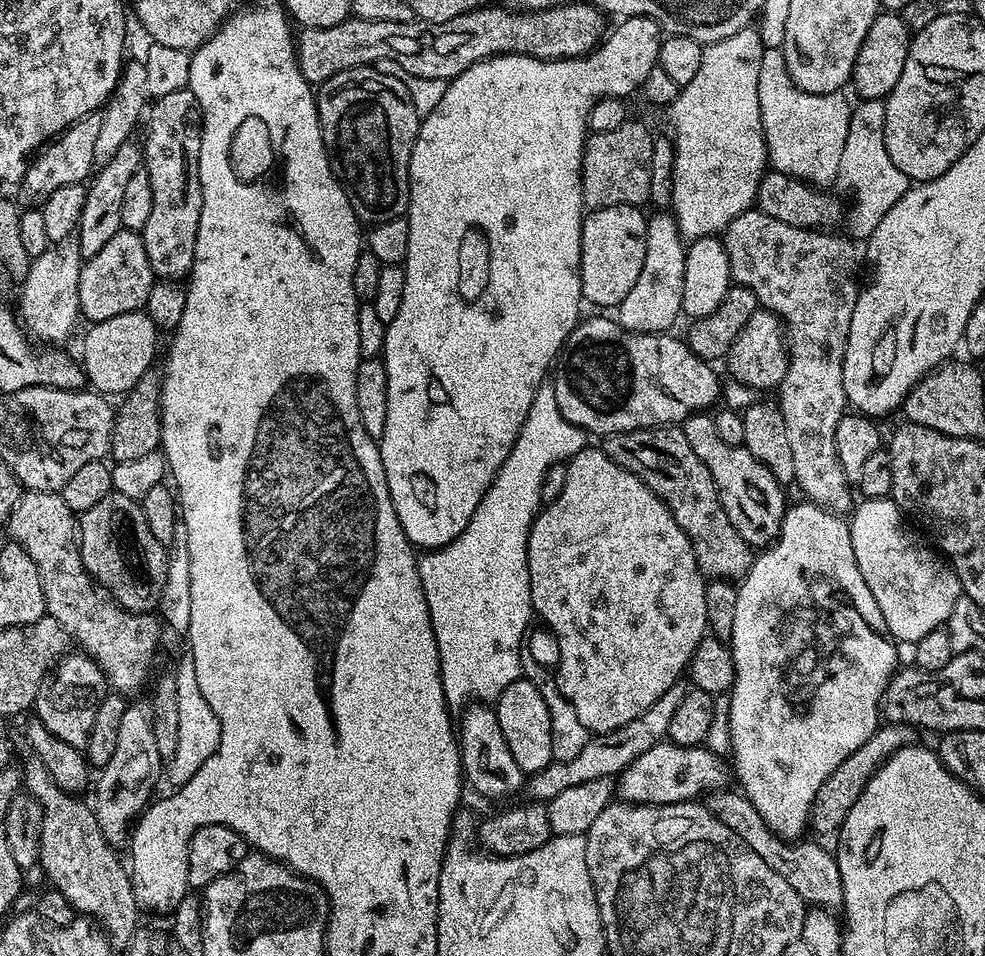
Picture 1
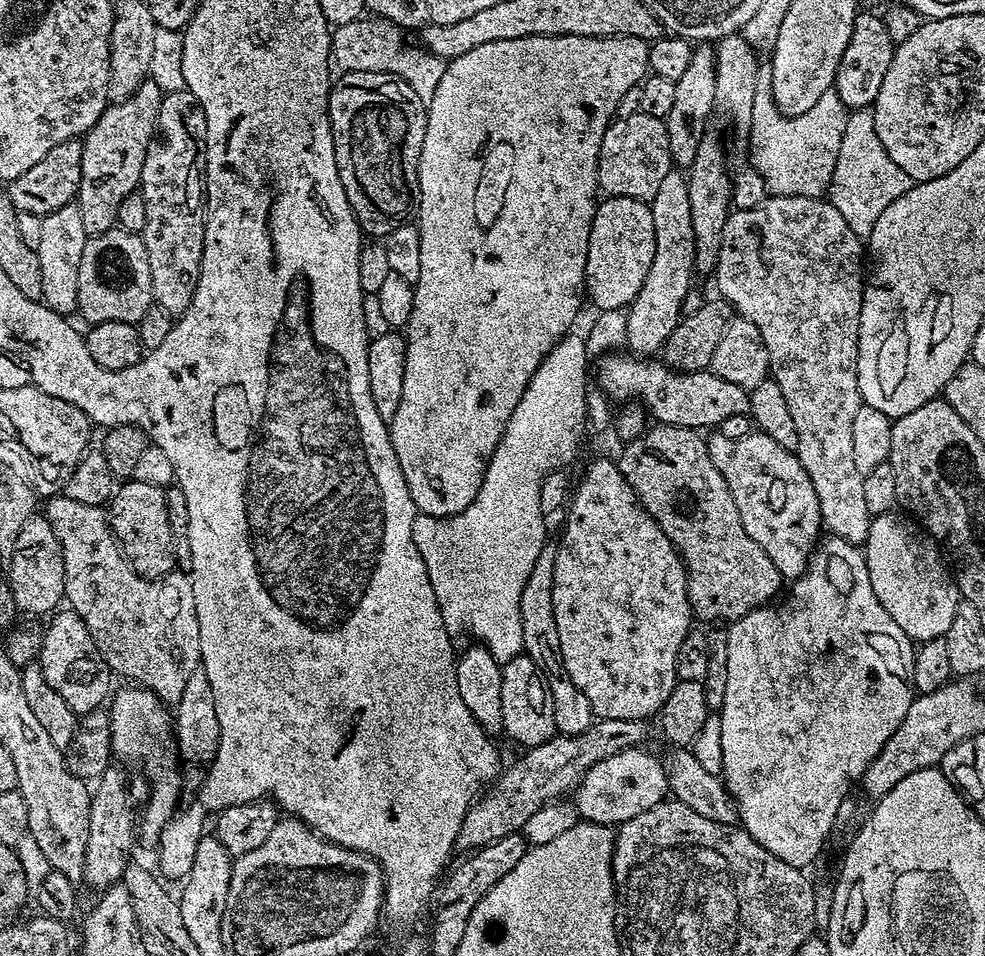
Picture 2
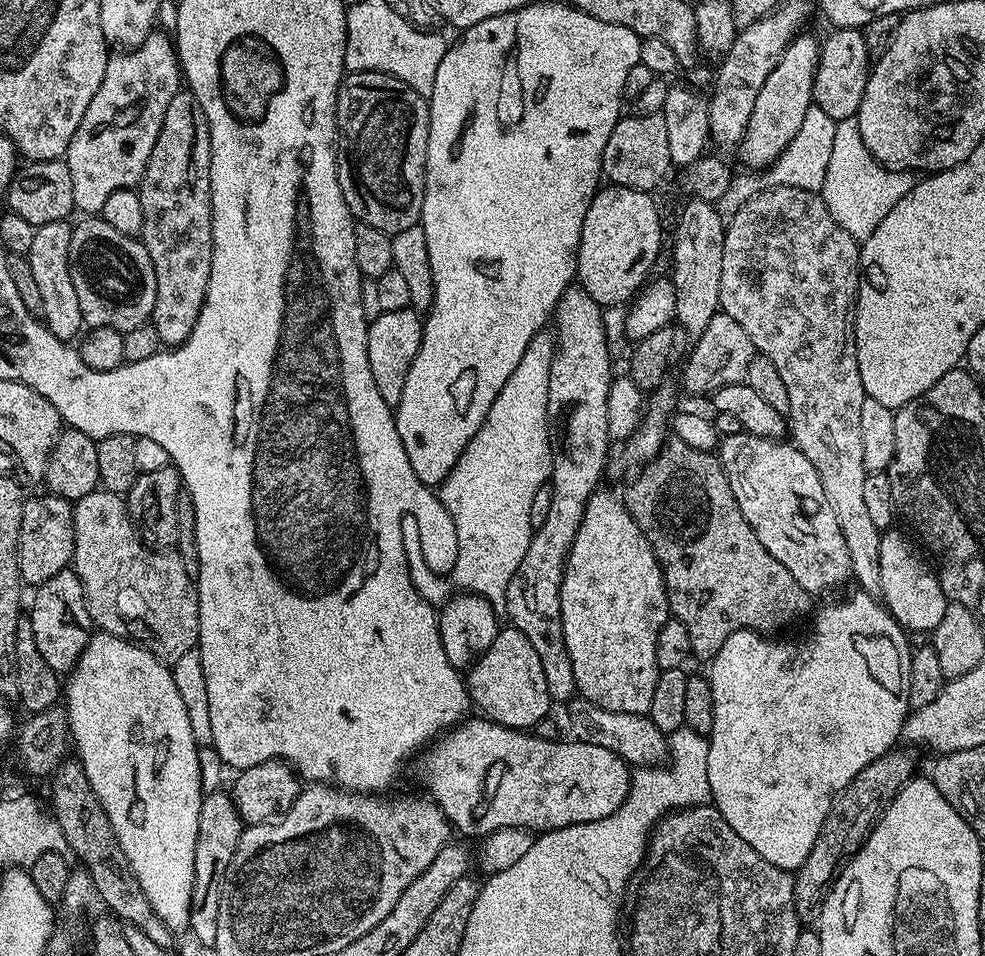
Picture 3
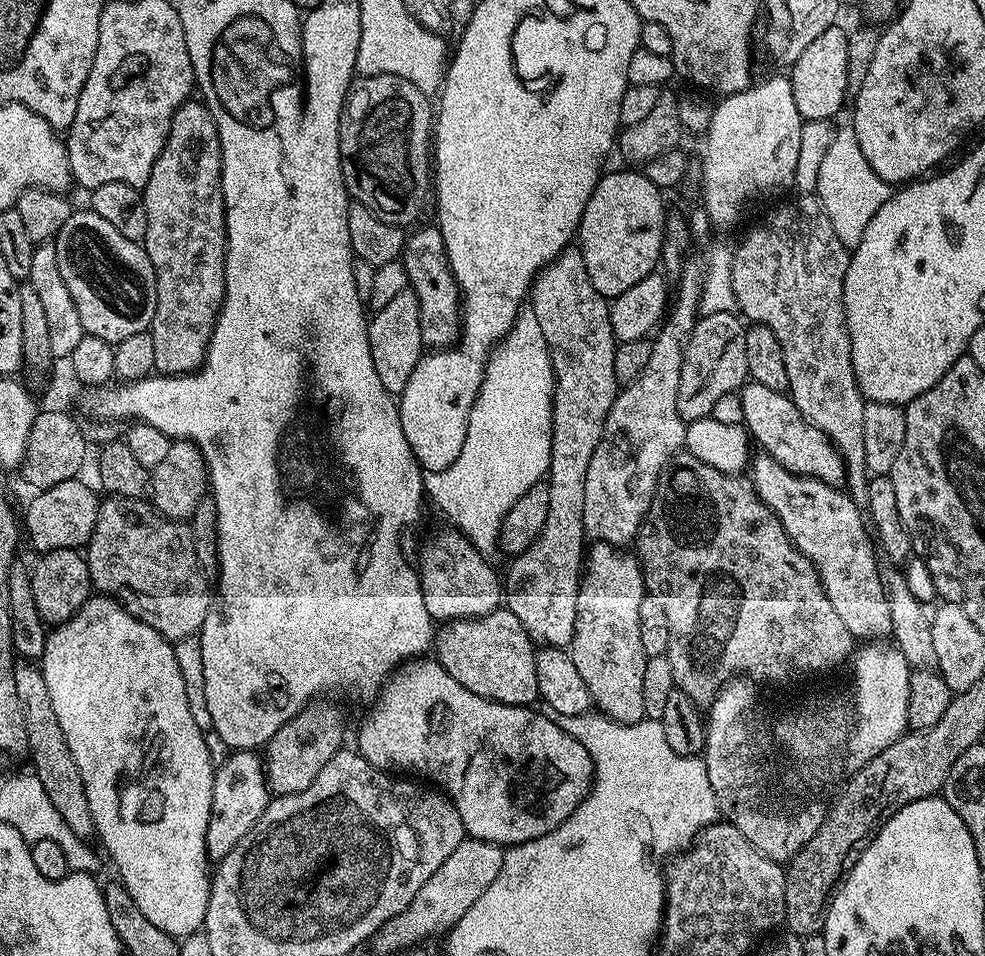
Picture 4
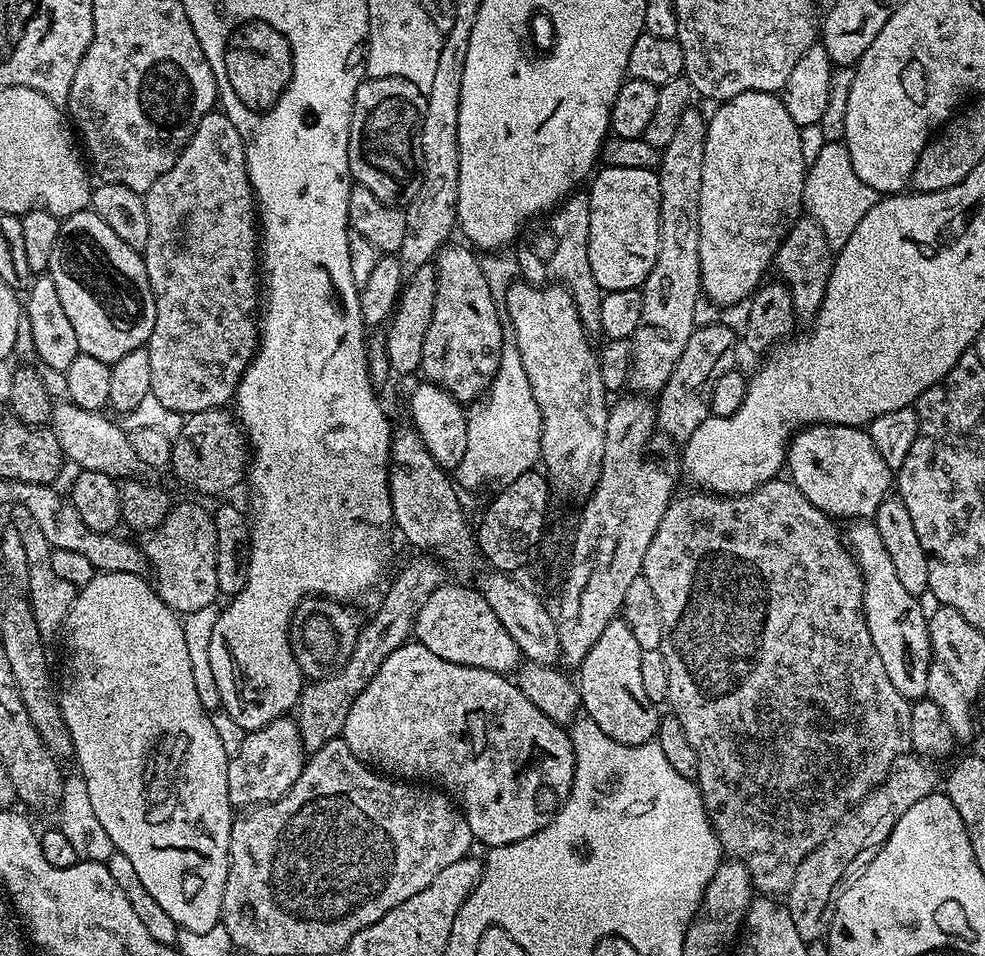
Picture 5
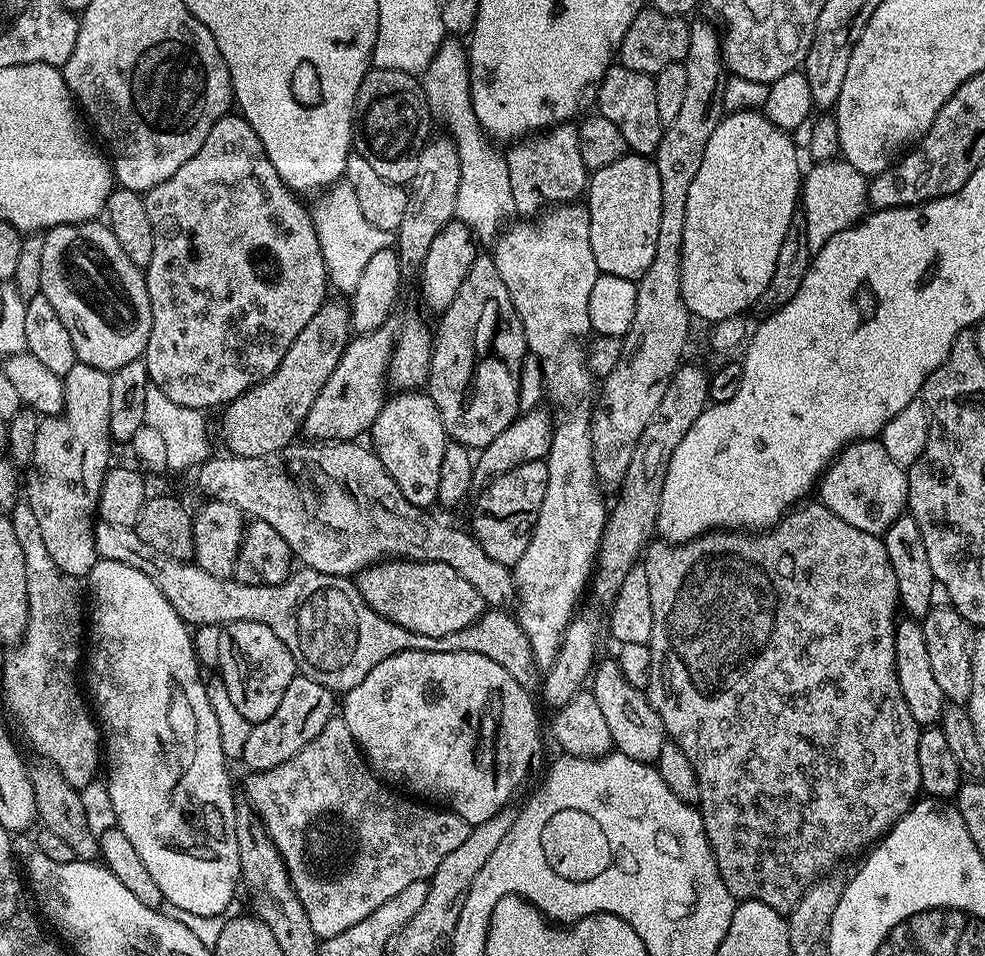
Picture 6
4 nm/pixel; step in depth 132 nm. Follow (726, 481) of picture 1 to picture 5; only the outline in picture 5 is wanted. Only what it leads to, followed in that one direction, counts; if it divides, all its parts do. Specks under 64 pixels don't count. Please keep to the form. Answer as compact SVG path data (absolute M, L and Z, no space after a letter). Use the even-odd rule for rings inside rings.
M871 519L857 520L849 523L847 528L846 544L855 556L864 580L864 617L870 638L874 638L874 650L878 650L878 658L882 658L882 666L894 690L915 702L926 697L927 674L934 663L926 608L924 612L918 597L902 587L875 523Z

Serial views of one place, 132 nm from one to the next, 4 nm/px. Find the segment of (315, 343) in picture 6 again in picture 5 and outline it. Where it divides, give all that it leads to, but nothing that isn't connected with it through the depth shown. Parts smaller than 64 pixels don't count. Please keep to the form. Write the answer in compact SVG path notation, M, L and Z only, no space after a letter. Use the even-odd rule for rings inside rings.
M224 408L191 413L172 442L170 472L194 491L205 492L208 496L228 492L239 480L241 483L249 463L250 448L246 437L233 413Z

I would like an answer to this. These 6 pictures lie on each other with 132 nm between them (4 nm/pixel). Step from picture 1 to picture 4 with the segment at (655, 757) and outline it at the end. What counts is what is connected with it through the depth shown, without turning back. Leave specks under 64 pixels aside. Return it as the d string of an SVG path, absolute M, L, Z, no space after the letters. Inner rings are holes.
M417 658L409 660L407 664L401 664L387 680L384 681L384 687L380 689L379 696L376 697L371 705L372 713L365 718L360 724L360 733L356 736L355 747L358 749L360 756L366 758L366 762L370 762L370 766L381 770L396 770L392 768L401 768L401 773L412 774L408 772L417 772L420 776L425 776L437 789L442 790L443 795L451 800L453 806L458 810L458 818L462 818L462 826L465 833L473 840L485 840L491 844L499 844L501 846L511 846L513 844L521 844L522 842L530 842L534 838L542 838L546 834L550 834L558 826L562 826L562 822L566 822L566 818L570 818L570 814L574 814L574 810L588 796L588 791L592 789L592 778L594 775L594 758L588 752L586 746L582 746L582 742L569 729L559 728L559 726L548 717L543 711L535 712L535 707L529 706L506 706L502 702L494 702L482 698L478 694L474 694L470 690L466 690L462 686L462 682L454 682L454 678L450 678L450 674L442 665L439 659Z

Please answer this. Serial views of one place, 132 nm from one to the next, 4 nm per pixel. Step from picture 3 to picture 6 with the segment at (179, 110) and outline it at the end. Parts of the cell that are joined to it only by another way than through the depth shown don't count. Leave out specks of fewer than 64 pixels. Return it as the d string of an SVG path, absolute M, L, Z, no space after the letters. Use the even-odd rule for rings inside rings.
M229 114L214 122L214 126L210 126L210 134L206 134L206 142L202 142L201 148L198 149L198 154L194 154L190 162L174 170L174 174L170 174L166 182L143 193L143 197L146 214L150 214L150 226L154 226L154 258L150 258L150 266L144 272L144 281L150 294L152 325L142 357L151 387L162 390L162 394L166 394L166 398L176 402L178 406L190 406L201 410L227 406L230 401L237 400L243 392L260 384L267 376L278 370L294 338L302 334L306 322L310 322L310 318L318 314L324 301L329 299L330 285L320 243L316 237L316 227L312 225L312 212L304 209L296 201L299 199L292 189L284 185L282 178L266 158L258 134L254 134L252 127L239 114Z

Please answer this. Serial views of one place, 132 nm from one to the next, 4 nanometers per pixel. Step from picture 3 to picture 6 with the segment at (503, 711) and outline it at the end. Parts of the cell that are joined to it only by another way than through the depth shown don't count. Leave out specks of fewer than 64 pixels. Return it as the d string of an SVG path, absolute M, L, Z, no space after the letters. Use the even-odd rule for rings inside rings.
M389 558L356 573L354 583L364 601L382 618L414 634L445 636L454 630L466 630L486 611L478 590L458 570L442 562Z

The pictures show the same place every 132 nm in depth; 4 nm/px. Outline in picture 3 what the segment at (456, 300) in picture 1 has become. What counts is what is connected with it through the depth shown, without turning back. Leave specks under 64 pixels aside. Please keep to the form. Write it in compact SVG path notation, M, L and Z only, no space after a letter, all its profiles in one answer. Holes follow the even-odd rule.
M528 2L522 8L486 18L463 29L459 33L460 41L457 44L449 43L448 52L442 58L438 74L434 78L434 90L428 100L428 149L424 201L419 223L426 234L430 274L434 278L434 298L432 307L423 317L422 342L406 374L402 398L394 406L398 438L402 438L402 446L406 446L406 458L410 458L414 474L418 474L420 481L429 486L443 484L450 470L454 470L458 458L464 453L474 434L478 434L478 430L484 425L486 414L500 388L506 386L506 380L510 378L510 374L514 374L518 362L522 362L522 354L526 354L530 338L545 331L547 324L544 323L553 319L556 303L573 283L576 274L576 245L580 243L582 222L586 218L586 210L590 210L590 202L602 184L602 150L606 150L606 138L610 138L610 130L614 130L622 115L620 100L625 99L626 74L630 74L632 67L640 62L642 38L634 34L634 30L602 22L585 12L563 11L548 12L546 5Z

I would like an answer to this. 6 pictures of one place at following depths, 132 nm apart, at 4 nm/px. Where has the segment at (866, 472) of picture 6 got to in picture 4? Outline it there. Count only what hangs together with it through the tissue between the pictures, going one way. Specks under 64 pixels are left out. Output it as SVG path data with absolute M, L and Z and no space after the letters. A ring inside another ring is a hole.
M748 382L739 389L739 394L742 402L743 427L755 443L757 440L764 447L761 449L766 455L774 458L774 462L778 462L778 466L799 476L809 476L827 484L840 486L845 483L844 459L840 456L839 450L832 445L832 439L822 434L818 426L814 426L806 419L802 410L794 406L787 392L770 390L770 386Z

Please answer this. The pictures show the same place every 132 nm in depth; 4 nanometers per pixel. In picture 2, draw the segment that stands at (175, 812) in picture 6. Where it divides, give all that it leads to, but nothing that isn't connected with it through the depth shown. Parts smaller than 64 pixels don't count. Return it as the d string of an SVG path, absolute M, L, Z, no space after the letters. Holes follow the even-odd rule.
M139 686L124 687L128 688L120 688L117 692L115 689L110 700L112 713L107 713L106 716L110 752L115 759L117 756L120 760L141 760L144 763L144 772L148 775L152 793L149 794L148 805L144 808L144 821L139 821L138 828L140 832L142 830L146 835L156 838L177 811L176 795L181 795L182 792L182 772L178 767L178 753L172 737L174 724L170 719L169 709L150 690Z

